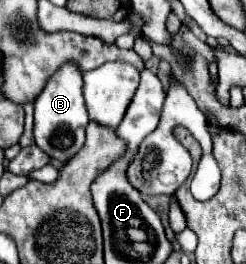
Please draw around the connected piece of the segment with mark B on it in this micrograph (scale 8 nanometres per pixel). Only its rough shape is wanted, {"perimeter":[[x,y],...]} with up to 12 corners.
{"perimeter":[[65,62],[35,100],[35,144],[73,158],[89,114],[83,72]]}

